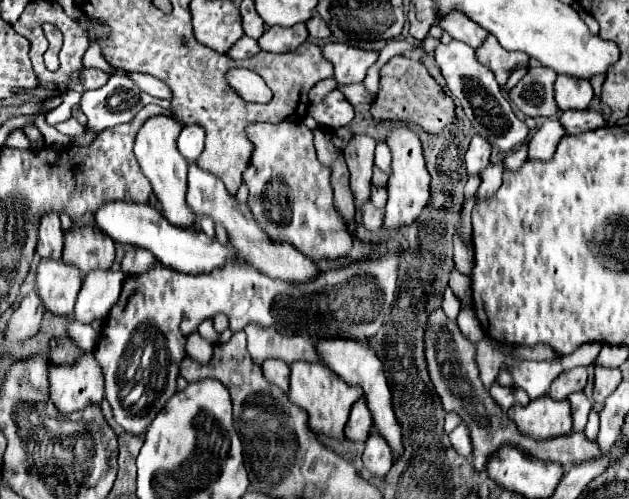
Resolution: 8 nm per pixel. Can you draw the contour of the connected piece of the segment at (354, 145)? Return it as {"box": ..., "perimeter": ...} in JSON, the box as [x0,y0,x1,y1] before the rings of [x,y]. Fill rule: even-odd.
{"box":[343,134,377,206],"perimeter":[[[361,134],[353,136],[343,150],[345,162],[351,172],[351,192],[357,206],[371,202],[371,168],[375,158],[375,146],[377,142],[373,138]]]}

